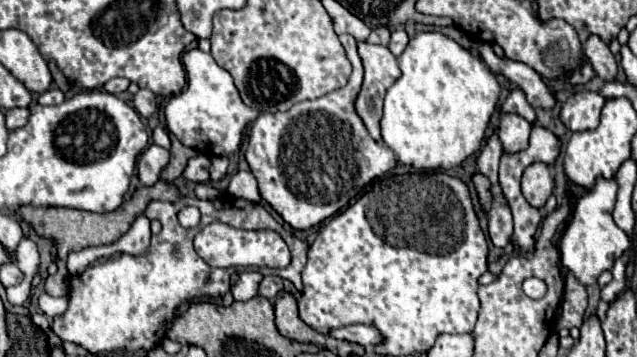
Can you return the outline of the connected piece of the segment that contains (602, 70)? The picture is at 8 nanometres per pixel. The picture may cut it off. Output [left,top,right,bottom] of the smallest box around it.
[584,35,618,81]

